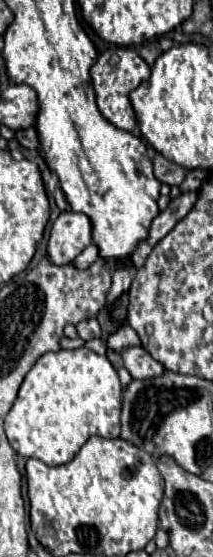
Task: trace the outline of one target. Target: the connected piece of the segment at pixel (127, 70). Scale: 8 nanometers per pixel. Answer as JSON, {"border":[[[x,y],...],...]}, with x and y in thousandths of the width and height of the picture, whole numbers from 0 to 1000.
{"border":[[[516,83],[507,90],[488,90],[451,115],[423,122],[423,136],[432,136],[432,154],[451,165],[451,187],[479,201],[479,208],[535,223],[563,233],[620,237],[638,230],[638,205],[629,194],[601,180],[601,169],[667,147],[704,140],[704,118],[648,101],[638,90],[620,86],[573,86],[573,83]]]}

